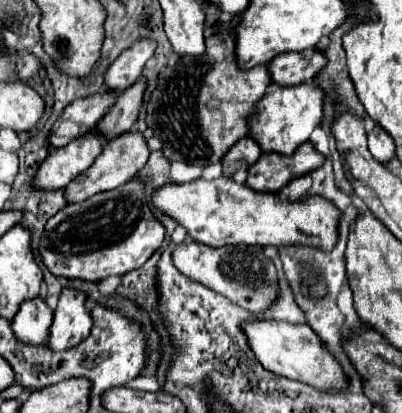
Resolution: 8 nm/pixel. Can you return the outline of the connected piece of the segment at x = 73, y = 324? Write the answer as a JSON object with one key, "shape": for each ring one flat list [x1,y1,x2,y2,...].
{"shape":[[63,290,59,296,57,310,53,314,53,324,49,330,47,348,55,352,69,350,87,338,91,330,91,314,85,310,87,296,77,290]]}

